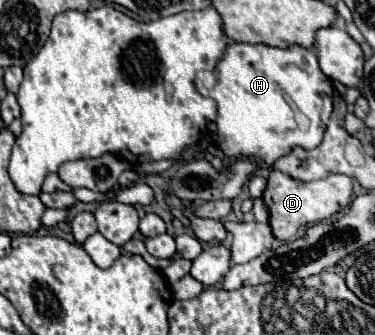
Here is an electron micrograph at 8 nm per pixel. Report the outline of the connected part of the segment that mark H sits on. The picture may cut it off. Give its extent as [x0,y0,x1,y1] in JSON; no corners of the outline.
[210,43,332,163]

